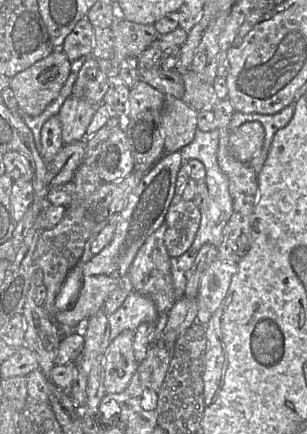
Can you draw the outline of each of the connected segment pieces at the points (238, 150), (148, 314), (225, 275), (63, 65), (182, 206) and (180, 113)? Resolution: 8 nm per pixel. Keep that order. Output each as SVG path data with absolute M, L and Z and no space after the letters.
M250 121L230 131L229 151L240 162L251 161L261 151L265 130L260 122Z
M131 291L120 308L108 316L110 339L114 340L125 330L135 331L142 323L156 323L158 316L152 300Z
M219 258L204 271L199 282L197 301L198 324L207 325L225 298L237 264L224 262Z
M54 50L11 78L10 88L17 100L19 113L37 116L55 100L69 74L71 61L61 50Z
M174 195L165 218L164 243L170 257L181 256L191 247L200 219L200 210L193 201Z
M167 97L162 111L165 153L179 151L190 144L197 129L198 111L182 99Z

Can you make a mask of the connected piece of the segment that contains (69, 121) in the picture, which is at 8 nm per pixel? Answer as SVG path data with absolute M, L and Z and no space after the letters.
M70 95L58 113L64 144L86 139L86 130L91 123L98 105Z

